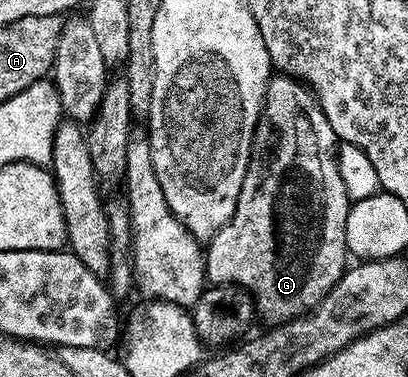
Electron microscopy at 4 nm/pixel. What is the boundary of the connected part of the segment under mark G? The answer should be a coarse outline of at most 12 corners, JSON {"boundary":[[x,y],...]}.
{"boundary":[[272,76],[207,281],[274,327],[349,268],[337,138]]}

